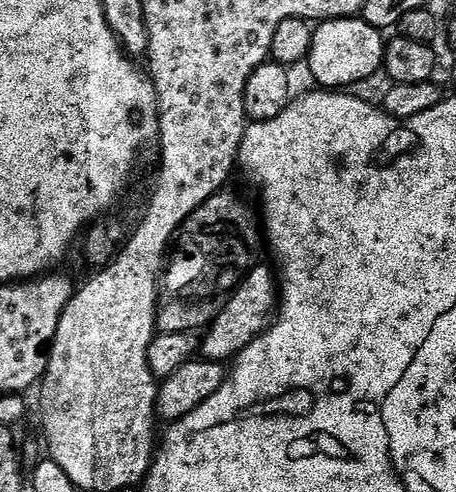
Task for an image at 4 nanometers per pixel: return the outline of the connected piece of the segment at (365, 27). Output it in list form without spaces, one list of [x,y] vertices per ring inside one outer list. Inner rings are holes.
[[[336,17],[333,21],[320,21],[311,35],[309,66],[311,73],[320,81],[320,86],[331,91],[355,87],[358,81],[367,81],[385,65],[385,37],[368,21],[354,17]]]

